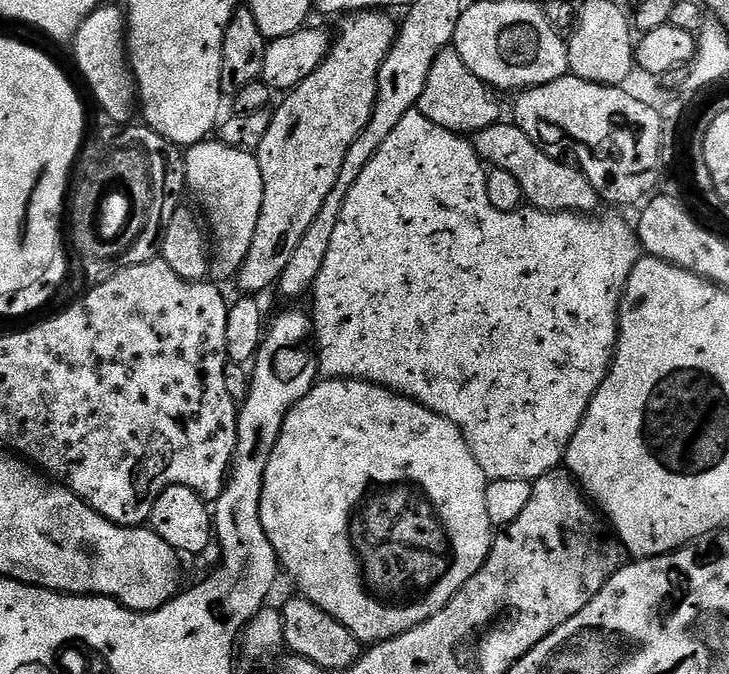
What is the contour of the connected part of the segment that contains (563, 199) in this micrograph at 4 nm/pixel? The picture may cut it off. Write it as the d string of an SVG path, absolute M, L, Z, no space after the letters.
M501 122L475 133L474 143L476 152L485 165L506 170L506 174L514 174L514 178L518 178L518 186L522 186L525 201L531 207L541 208L543 212L581 214L595 213L595 208L601 207L602 201L594 186L590 186L575 163L546 154L514 122Z

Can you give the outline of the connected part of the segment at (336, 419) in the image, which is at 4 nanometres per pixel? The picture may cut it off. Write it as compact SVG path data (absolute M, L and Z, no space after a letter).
M324 378L312 385L306 398L299 400L284 420L262 482L260 517L276 551L276 559L283 571L285 568L292 575L293 582L300 587L297 588L299 595L314 602L314 606L326 610L326 614L342 622L346 630L353 632L365 645L371 646L400 636L414 626L425 624L452 601L454 594L462 590L466 581L478 574L490 554L494 539L490 514L486 514L486 490L489 483L482 466L478 466L478 458L474 458L470 446L466 446L466 438L462 438L458 426L446 418L434 414L410 398L397 396L381 384L371 384L365 380Z

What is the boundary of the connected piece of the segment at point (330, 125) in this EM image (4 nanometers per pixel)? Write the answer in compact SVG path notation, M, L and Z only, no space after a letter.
M384 10L349 15L343 21L345 24L341 26L340 33L331 41L322 66L318 66L306 82L287 93L281 99L284 101L274 108L270 130L266 130L266 138L262 138L254 153L262 170L262 214L258 214L258 230L254 230L250 254L246 254L246 262L242 262L234 277L235 283L240 283L241 293L260 294L256 292L264 292L279 281L282 270L286 270L286 262L290 262L290 254L294 254L298 242L302 242L302 234L306 234L306 230L310 230L310 222L318 218L318 210L322 210L326 194L334 190L338 170L342 170L342 162L346 162L346 150L350 150L350 146L354 146L354 138L366 130L376 101L378 70L392 49L398 31L397 21L388 16L391 15Z

